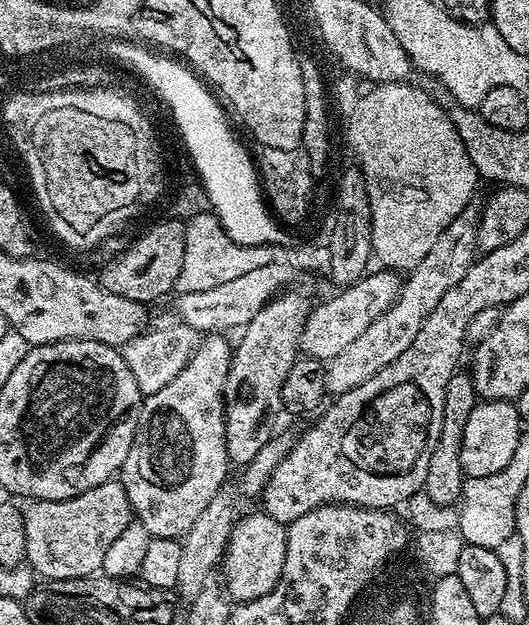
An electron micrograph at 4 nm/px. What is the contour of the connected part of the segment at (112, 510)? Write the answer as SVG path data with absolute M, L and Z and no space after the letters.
M109 481L94 489L86 489L86 493L78 493L73 499L38 499L29 502L24 511L24 558L27 566L44 581L97 574L106 551L133 519L134 512L126 497L126 489L119 481Z

